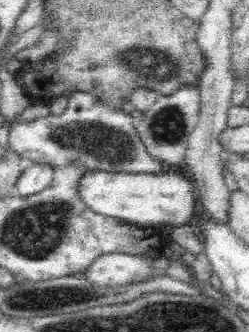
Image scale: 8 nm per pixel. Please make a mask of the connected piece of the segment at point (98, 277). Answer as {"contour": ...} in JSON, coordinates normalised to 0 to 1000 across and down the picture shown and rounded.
{"contour":[[[458,759],[402,771],[386,795],[369,795],[369,813],[345,819],[345,831],[369,849],[426,861],[594,849],[659,819],[618,807],[610,792],[610,783],[570,771]]]}

